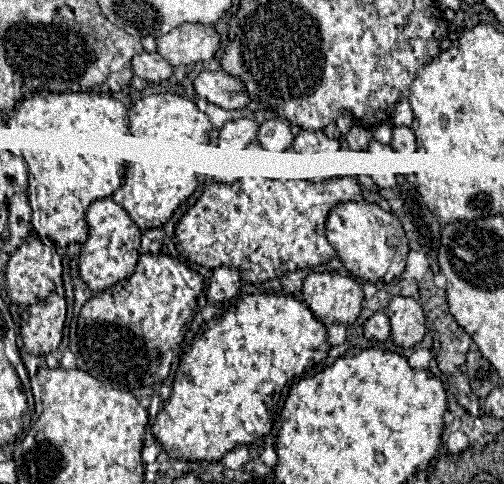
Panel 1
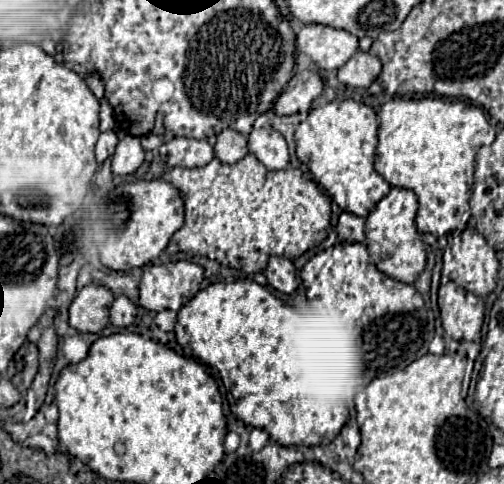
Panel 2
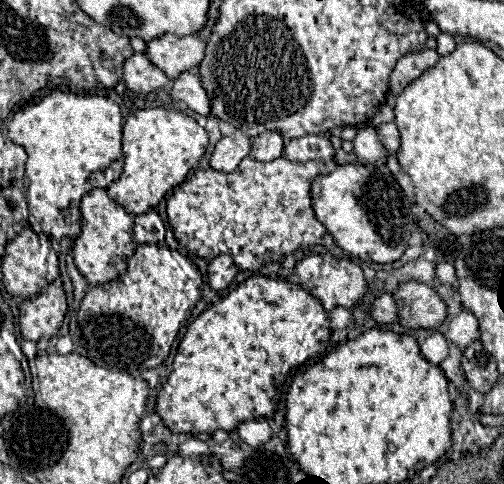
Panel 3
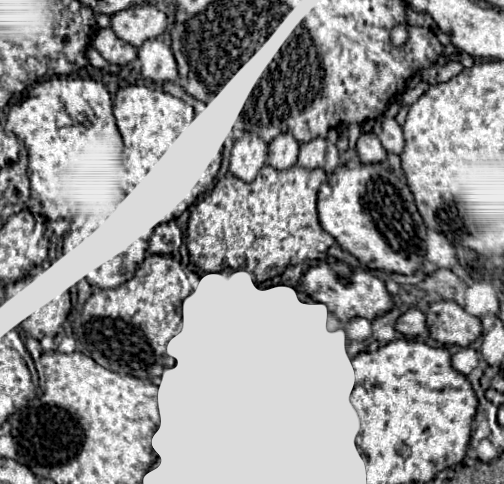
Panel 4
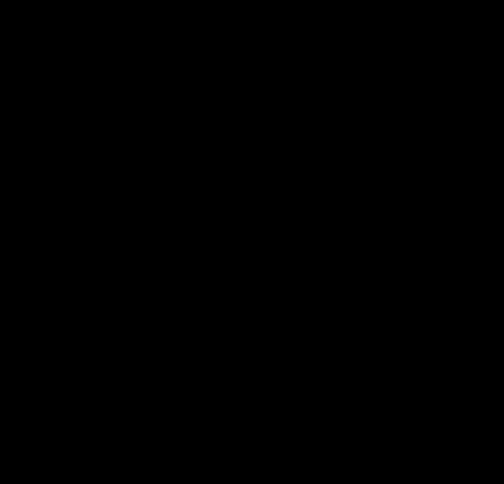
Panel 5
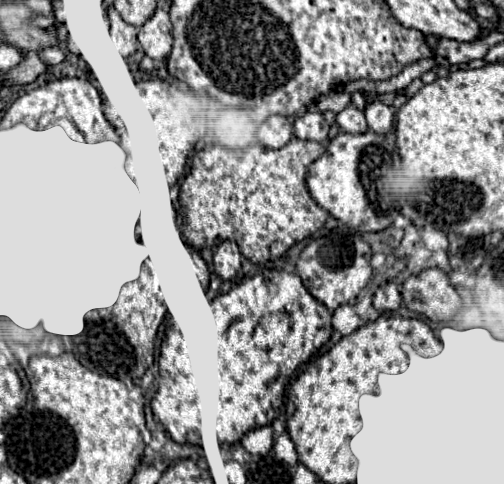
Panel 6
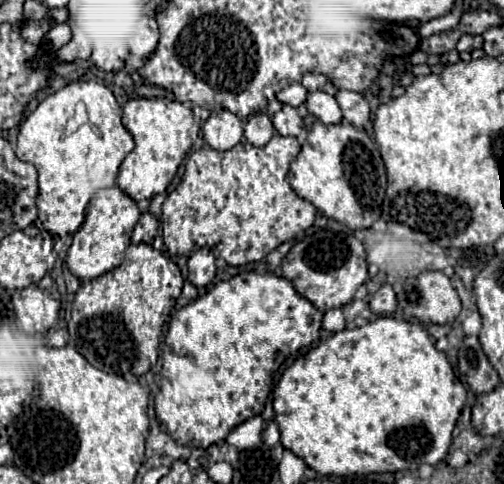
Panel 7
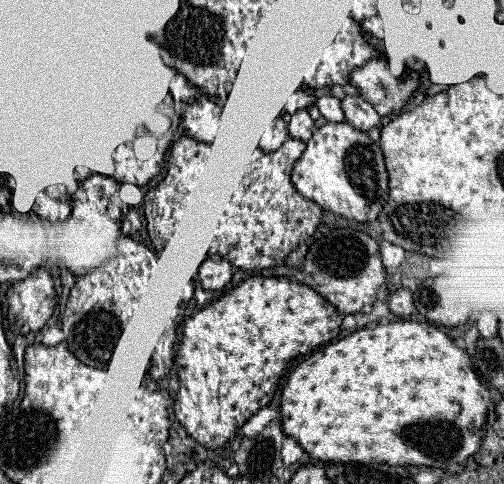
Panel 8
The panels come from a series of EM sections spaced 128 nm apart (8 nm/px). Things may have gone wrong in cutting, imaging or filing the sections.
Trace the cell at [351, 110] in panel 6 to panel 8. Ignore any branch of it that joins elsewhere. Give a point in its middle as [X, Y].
[331, 108]

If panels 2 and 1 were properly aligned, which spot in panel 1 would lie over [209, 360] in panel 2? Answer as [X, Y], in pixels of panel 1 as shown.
[293, 373]

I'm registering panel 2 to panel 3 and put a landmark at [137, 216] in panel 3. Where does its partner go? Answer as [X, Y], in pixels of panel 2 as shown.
[361, 214]

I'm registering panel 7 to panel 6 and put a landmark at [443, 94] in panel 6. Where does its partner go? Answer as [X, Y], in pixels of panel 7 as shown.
[436, 92]

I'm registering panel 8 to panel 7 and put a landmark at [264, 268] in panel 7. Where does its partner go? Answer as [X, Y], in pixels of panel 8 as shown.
[286, 276]

